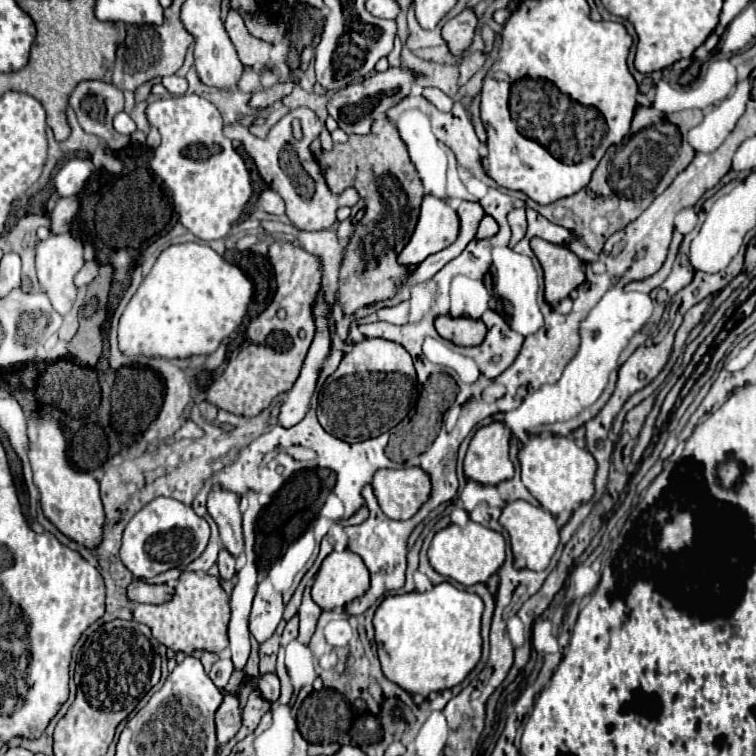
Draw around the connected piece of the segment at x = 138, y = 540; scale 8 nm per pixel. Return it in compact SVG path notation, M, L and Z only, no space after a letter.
M156 497L146 507L142 507L126 525L120 557L134 577L150 579L172 567L184 569L204 553L208 539L208 521L198 517L190 505L184 505L170 497Z

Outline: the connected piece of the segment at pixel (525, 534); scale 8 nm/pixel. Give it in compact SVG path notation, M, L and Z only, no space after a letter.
M512 501L502 509L500 525L510 535L510 547L512 547L514 557L522 557L526 561L526 567L532 571L544 571L548 567L548 563L560 543L560 537L558 537L556 521L546 509L534 507L526 501Z

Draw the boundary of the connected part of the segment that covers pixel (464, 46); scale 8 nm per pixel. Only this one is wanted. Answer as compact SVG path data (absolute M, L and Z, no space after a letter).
M464 9L454 19L446 21L446 25L442 27L442 39L446 41L452 55L462 55L470 49L476 25L478 17L472 9Z

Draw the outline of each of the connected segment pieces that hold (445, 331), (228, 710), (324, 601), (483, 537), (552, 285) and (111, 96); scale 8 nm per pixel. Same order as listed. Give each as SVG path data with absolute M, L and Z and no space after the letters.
M438 317L436 331L440 337L448 339L458 347L474 347L480 345L486 337L486 327L482 321L474 321L468 317L452 319L452 317Z
M224 693L224 703L216 711L216 733L220 747L226 745L236 731L240 729L240 709L238 709L238 697Z
M344 549L340 553L330 553L312 585L312 599L322 609L340 607L344 609L346 603L362 597L370 587L370 573L356 557L356 553Z
M468 521L464 529L448 525L446 529L438 531L430 543L428 559L430 565L440 575L450 577L462 585L476 585L476 583L486 583L504 565L504 551L506 551L506 541L500 533L480 523Z
M534 237L530 247L544 271L544 297L550 305L558 305L584 281L582 261L568 247L552 245L540 237Z
M82 81L76 85L76 89L70 95L70 107L76 111L78 123L86 133L98 135L100 139L106 137L106 129L112 127L112 119L116 113L120 113L124 109L124 95L122 91L112 85L112 83L104 83L104 81Z

